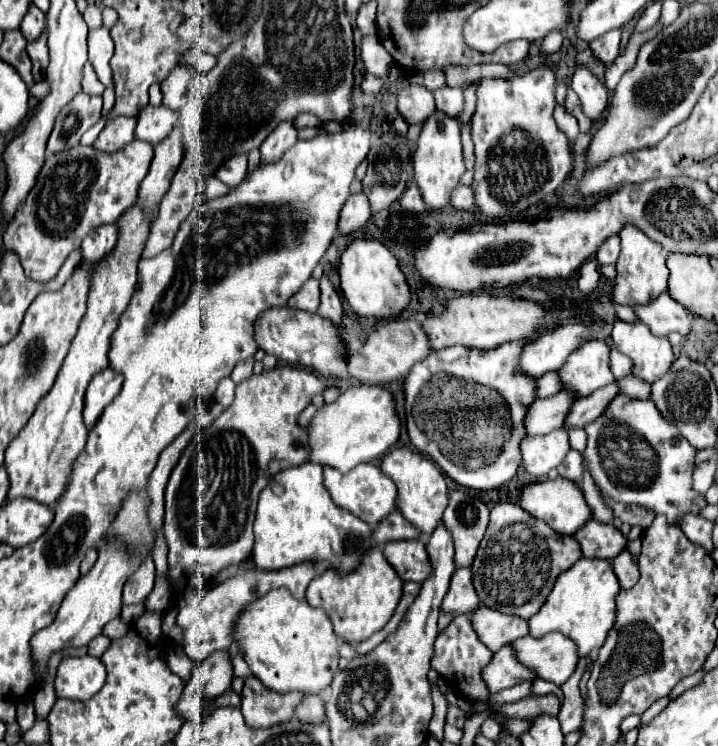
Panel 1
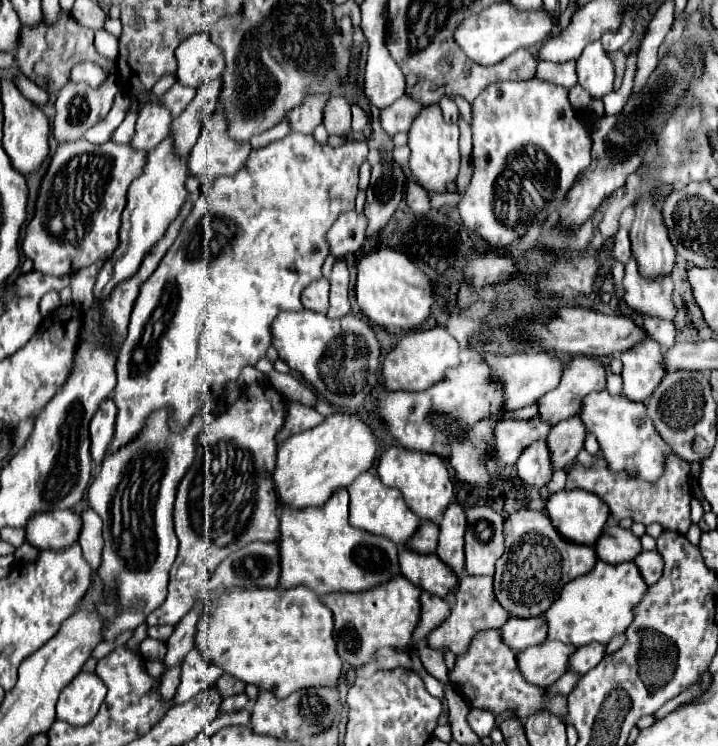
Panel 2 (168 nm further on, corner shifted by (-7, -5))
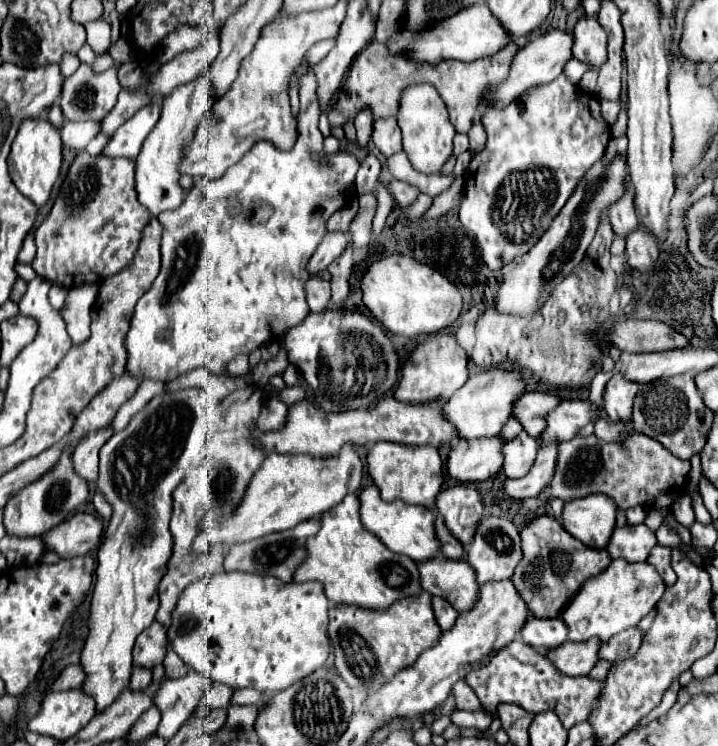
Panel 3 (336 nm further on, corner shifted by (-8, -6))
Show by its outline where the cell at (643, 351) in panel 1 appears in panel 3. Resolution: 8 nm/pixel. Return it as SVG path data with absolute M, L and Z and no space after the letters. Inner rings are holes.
M616 373L604 387L602 407L610 421L628 421L632 417L632 401L638 393L638 385L626 381L620 373Z

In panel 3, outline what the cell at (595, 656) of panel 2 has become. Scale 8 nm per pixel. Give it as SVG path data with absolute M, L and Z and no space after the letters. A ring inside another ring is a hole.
M630 627L618 635L614 635L610 641L606 641L600 649L600 659L606 661L624 661L634 657L634 653L638 651L638 645L642 645L642 637L644 631L640 631L638 627Z

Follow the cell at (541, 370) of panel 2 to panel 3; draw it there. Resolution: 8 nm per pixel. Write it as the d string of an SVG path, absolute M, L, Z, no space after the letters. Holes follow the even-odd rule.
M490 369L482 371L478 375L472 375L468 383L450 397L442 405L444 417L450 421L450 425L456 429L458 439L474 439L474 437L492 437L498 435L502 425L508 421L514 401L524 393L526 383L518 371L502 371L502 369Z

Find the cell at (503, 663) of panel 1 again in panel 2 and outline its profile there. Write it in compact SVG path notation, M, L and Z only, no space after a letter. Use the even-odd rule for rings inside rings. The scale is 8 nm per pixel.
M547 640L537 646L529 646L517 656L517 664L521 674L529 684L537 684L541 688L551 686L559 676L565 674L567 658L573 652L573 646L567 646L557 640Z

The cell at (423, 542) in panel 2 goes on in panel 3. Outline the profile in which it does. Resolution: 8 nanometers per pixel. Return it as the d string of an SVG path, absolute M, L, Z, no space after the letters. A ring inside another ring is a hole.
M436 513L436 533L438 533L438 539L442 541L442 555L448 557L448 559L464 559L466 557L466 551L464 551L464 545L446 529L444 525L444 519L440 513Z

